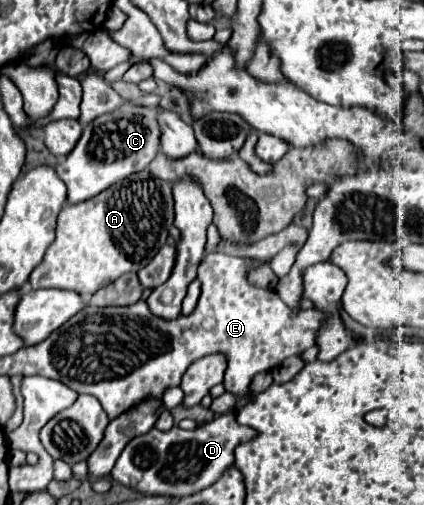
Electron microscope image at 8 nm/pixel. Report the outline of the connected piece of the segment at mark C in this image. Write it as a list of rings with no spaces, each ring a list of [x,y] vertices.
[[[124,103],[116,111],[96,117],[84,127],[82,137],[68,153],[68,157],[56,165],[58,177],[68,187],[68,203],[86,201],[116,181],[146,169],[160,151],[160,135],[162,131],[158,125],[158,107]]]

